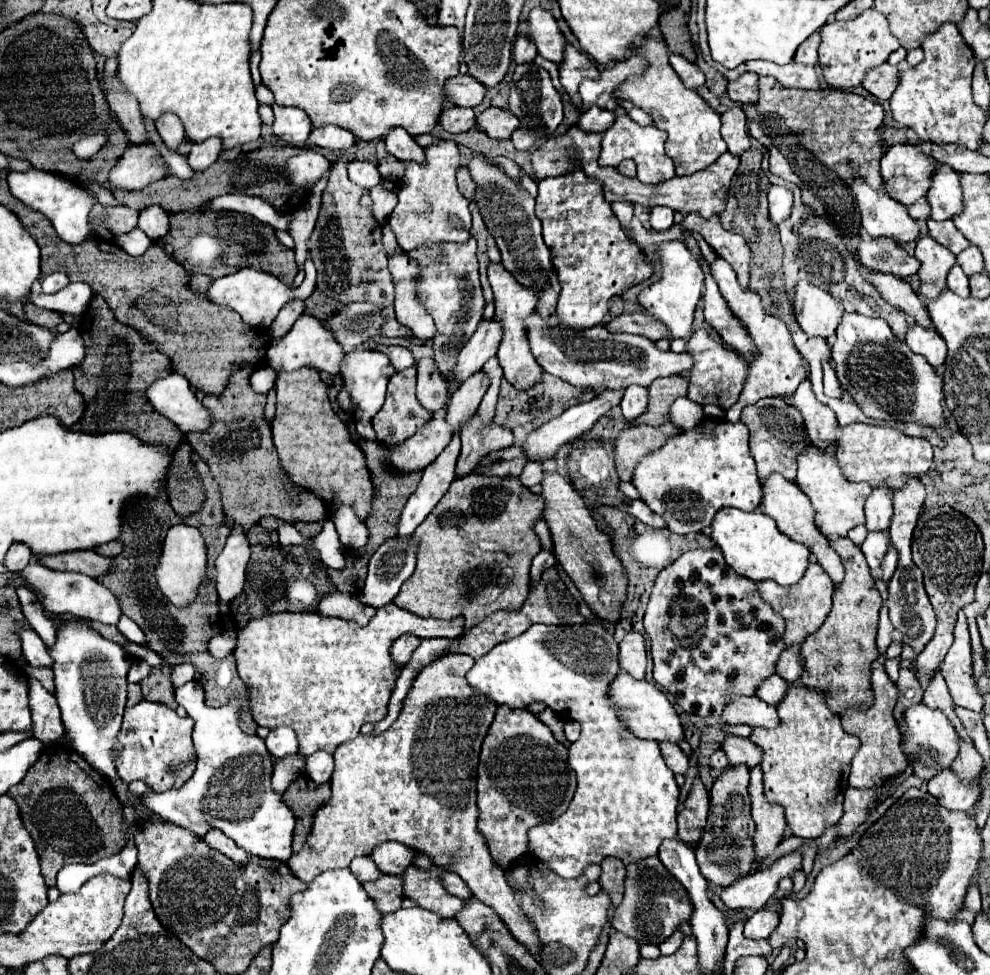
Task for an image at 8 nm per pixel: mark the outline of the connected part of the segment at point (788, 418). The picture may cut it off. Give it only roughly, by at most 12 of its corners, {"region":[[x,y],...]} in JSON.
{"region":[[782,398],[742,410],[764,480],[796,478],[810,444],[802,416]]}

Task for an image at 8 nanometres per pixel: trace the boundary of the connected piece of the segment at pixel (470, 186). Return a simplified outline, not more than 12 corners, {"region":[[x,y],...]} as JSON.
{"region":[[458,168],[458,188],[468,200],[476,190],[468,170]]}

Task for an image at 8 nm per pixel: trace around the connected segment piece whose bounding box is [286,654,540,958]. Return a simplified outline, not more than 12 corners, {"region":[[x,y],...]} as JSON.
{"region":[[444,654],[400,716],[336,748],[302,882],[400,842],[456,872],[538,958],[478,832],[496,714]]}

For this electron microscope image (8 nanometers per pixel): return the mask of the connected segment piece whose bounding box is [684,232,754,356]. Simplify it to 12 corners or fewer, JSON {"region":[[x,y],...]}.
{"region":[[684,233],[687,247],[700,255],[706,274],[704,320],[720,338],[750,356],[754,344],[722,300],[709,263],[697,241]]}

